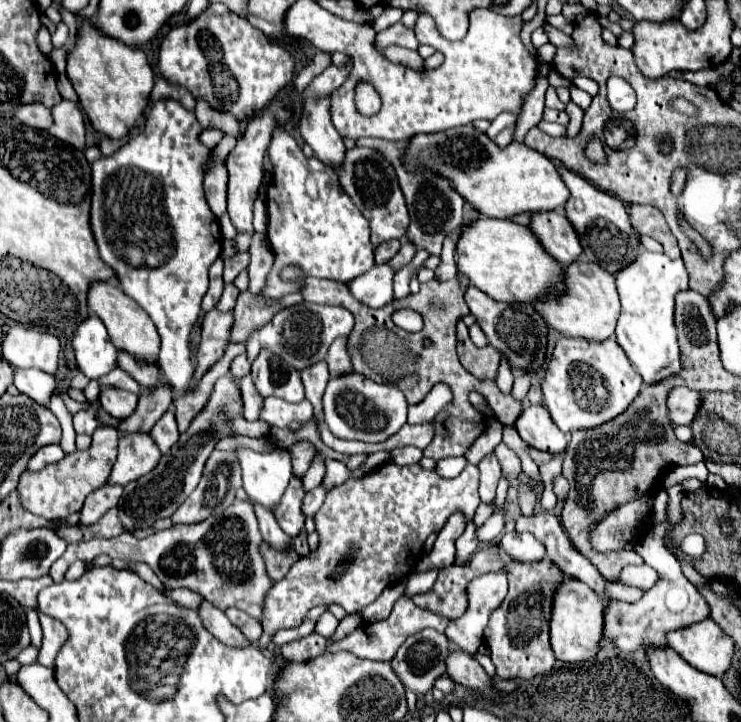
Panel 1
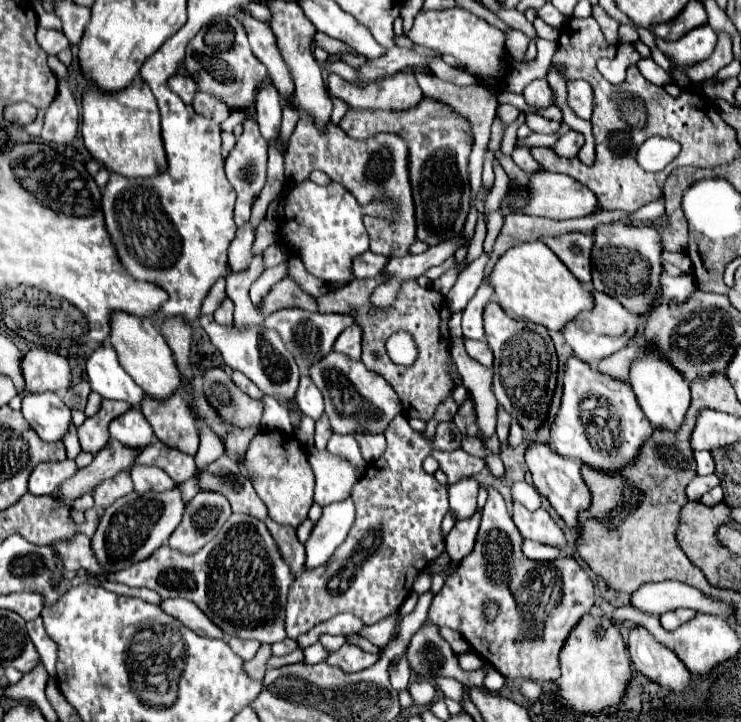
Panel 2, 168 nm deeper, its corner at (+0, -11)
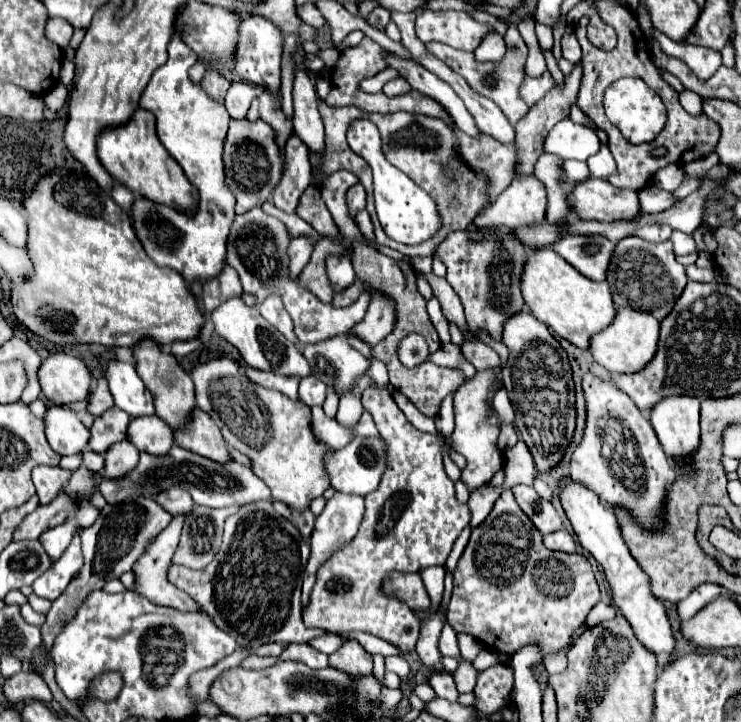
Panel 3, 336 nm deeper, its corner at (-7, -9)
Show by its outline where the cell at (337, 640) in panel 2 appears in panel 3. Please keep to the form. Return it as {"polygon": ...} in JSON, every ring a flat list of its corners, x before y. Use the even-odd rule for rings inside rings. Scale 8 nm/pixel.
{"polygon":[[327,632,325,636,319,636,315,640,311,640,311,646,317,648,319,652,325,652,325,654,333,654,339,650,339,646,345,642,345,638,341,638,339,634,331,634]]}

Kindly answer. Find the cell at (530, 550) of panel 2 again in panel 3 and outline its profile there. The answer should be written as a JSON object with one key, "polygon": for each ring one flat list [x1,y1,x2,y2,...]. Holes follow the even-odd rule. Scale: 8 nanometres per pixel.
{"polygon":[[557,530,553,534,547,534,543,538,543,544,549,550,561,550,561,552,575,552,575,540,567,530]]}

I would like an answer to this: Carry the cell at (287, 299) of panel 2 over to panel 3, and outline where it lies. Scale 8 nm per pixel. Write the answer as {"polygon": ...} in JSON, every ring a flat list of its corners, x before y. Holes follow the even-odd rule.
{"polygon":[[321,238,313,250,309,264,303,268,303,272,297,278,299,286,313,292,325,304,329,304,333,298,333,288,331,288,329,278,325,274,325,256,329,252,343,252,343,246,339,246,337,242,333,242,329,238]]}

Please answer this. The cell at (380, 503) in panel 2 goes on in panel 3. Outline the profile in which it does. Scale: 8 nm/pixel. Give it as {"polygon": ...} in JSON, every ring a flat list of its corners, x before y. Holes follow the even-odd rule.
{"polygon":[[347,336,347,340,353,348,357,348,361,354,365,354,371,360,371,368,369,368,367,374,375,380,375,386,367,388,363,392,363,408,369,410,369,414,373,416,373,420,377,424,381,438,387,444,387,456,385,456,387,468,385,468,385,474,381,476,379,488,365,496,365,518,361,522,357,538,353,538,343,550,335,552,317,570,317,582,311,590,309,606,303,608,303,622,305,622,307,628,325,628,329,632,361,630,361,632,379,636,383,640,389,640,391,644,399,646,403,652,409,652,409,650,415,648,415,642,419,638,419,620,407,608,407,604,403,600,397,600,393,596,383,594,381,586,391,572,411,574,411,572,425,570,429,566,437,566,437,564,443,566,451,548,453,548,453,542,457,540,461,530,469,524,469,508,457,502,455,486,443,470,443,448,445,446,451,448,449,438,441,432,427,434,427,432,417,430,405,418,405,414,393,402,391,392,387,390,389,378,387,378,385,364,371,358,371,348,365,342,351,338,351,336]]}

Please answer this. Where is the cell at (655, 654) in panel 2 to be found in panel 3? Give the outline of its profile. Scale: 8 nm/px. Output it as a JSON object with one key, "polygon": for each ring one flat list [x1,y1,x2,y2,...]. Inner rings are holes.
{"polygon":[[565,476,559,480,559,500,561,506,581,542,581,546,593,554,593,558,603,566,607,582,613,592,613,602,615,606,623,612,623,616,631,622,631,628,637,636,637,640,655,656,659,654,673,654,675,650,675,638,665,614,663,604,651,594,649,590,649,578,647,574,639,568,635,558,631,556,629,548,625,546,615,514,601,506,601,500,597,494,591,494,591,490,585,490,581,482,573,482,571,476]]}

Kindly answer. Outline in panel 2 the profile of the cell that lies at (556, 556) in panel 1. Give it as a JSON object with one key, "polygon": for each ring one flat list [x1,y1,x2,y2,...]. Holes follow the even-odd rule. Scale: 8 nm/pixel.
{"polygon":[[514,502,512,518,524,538,530,538,530,540,536,540,542,544,550,544,550,546,558,546,558,548,566,546,564,532,558,528,558,524,550,518,550,514,544,508,530,512,522,504]]}

